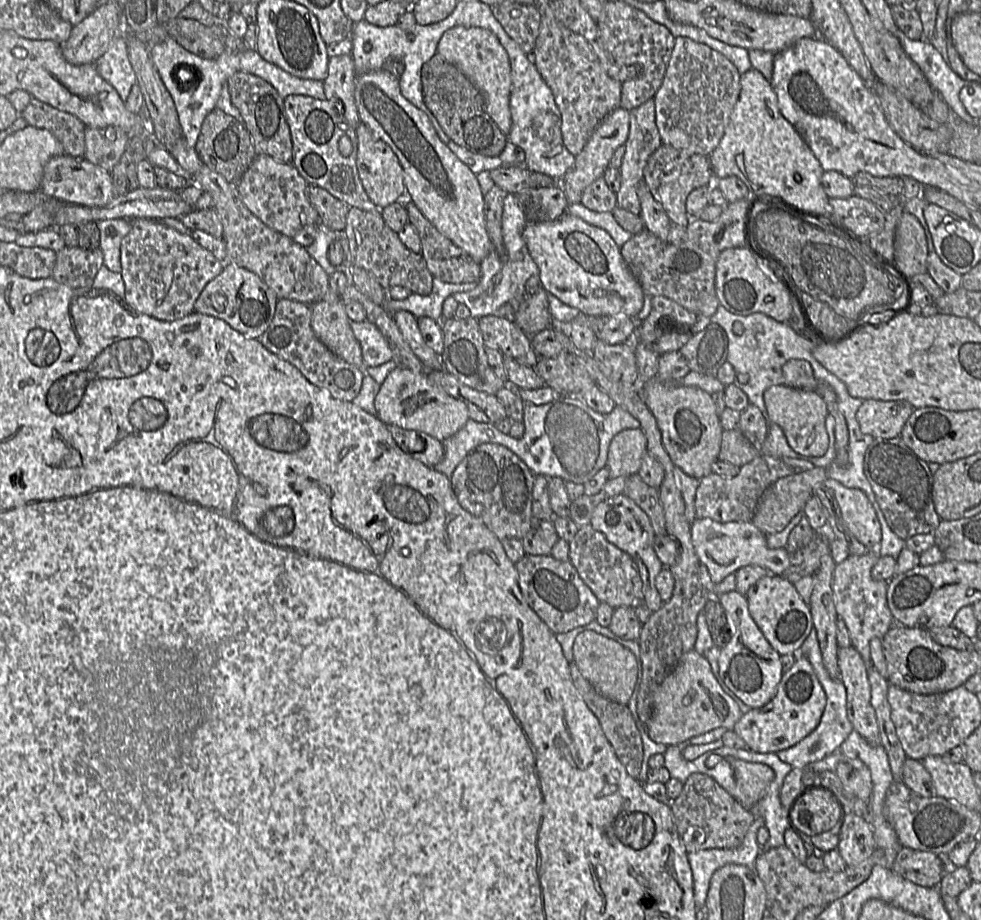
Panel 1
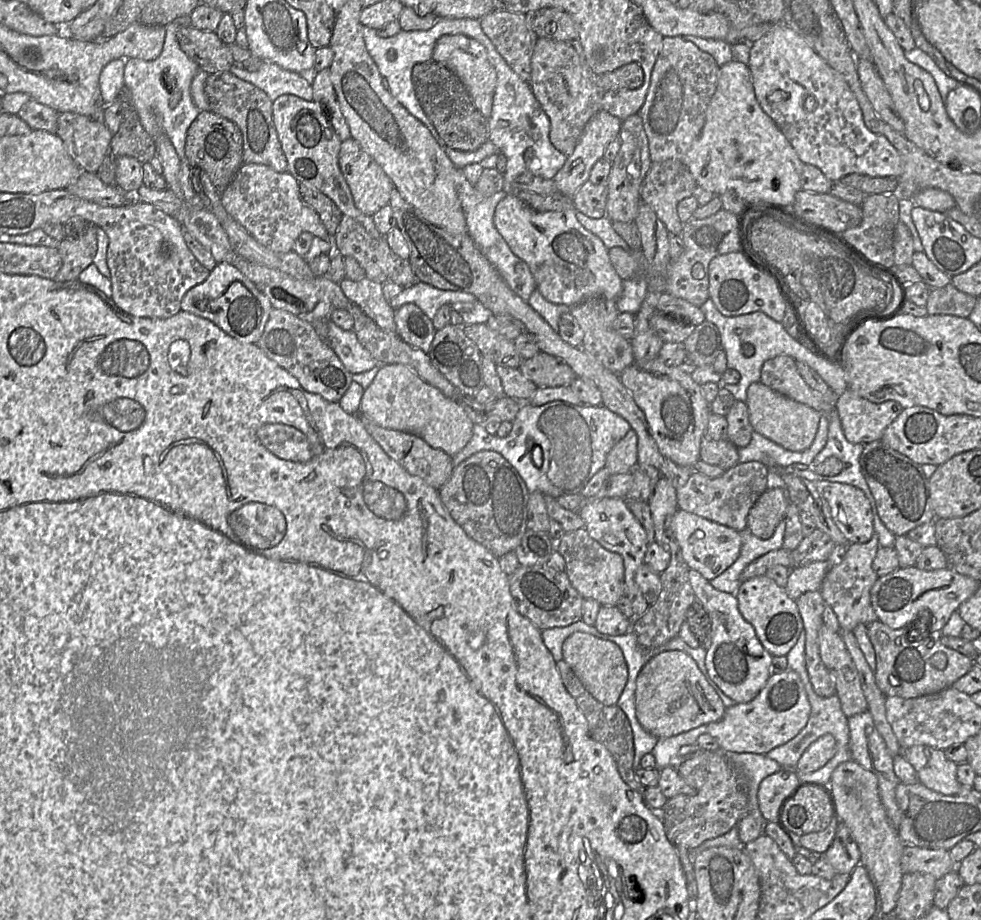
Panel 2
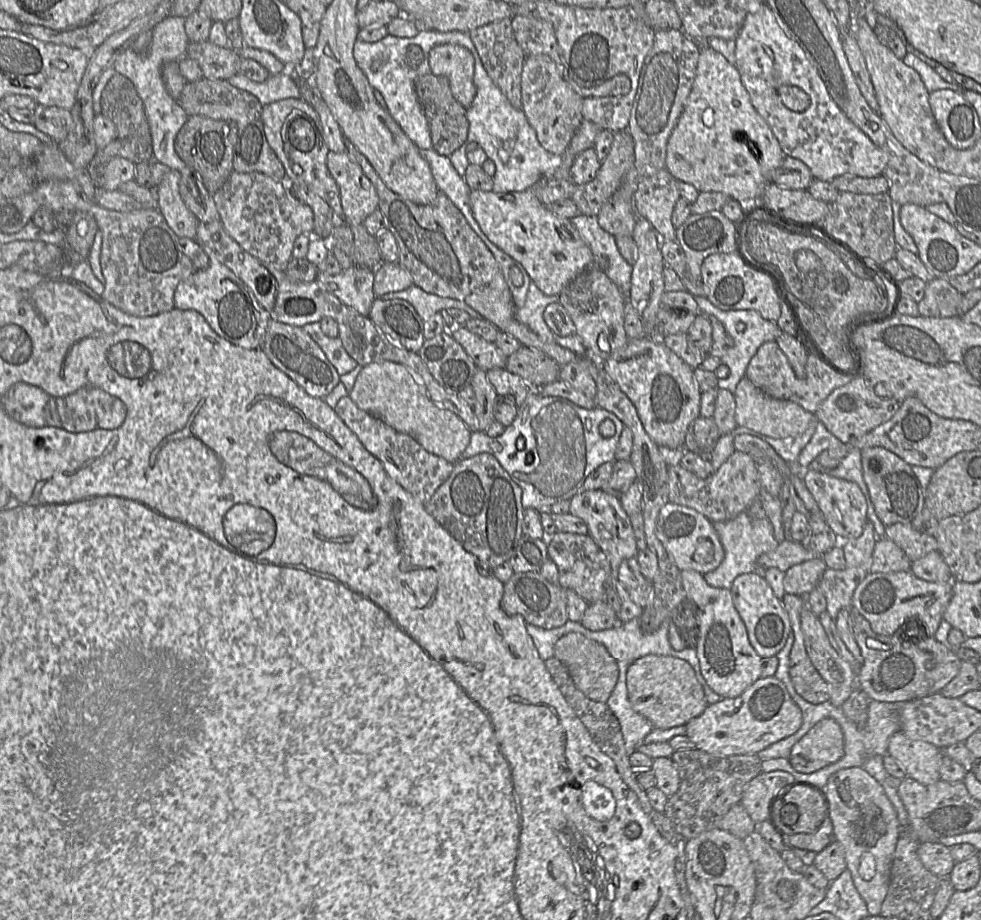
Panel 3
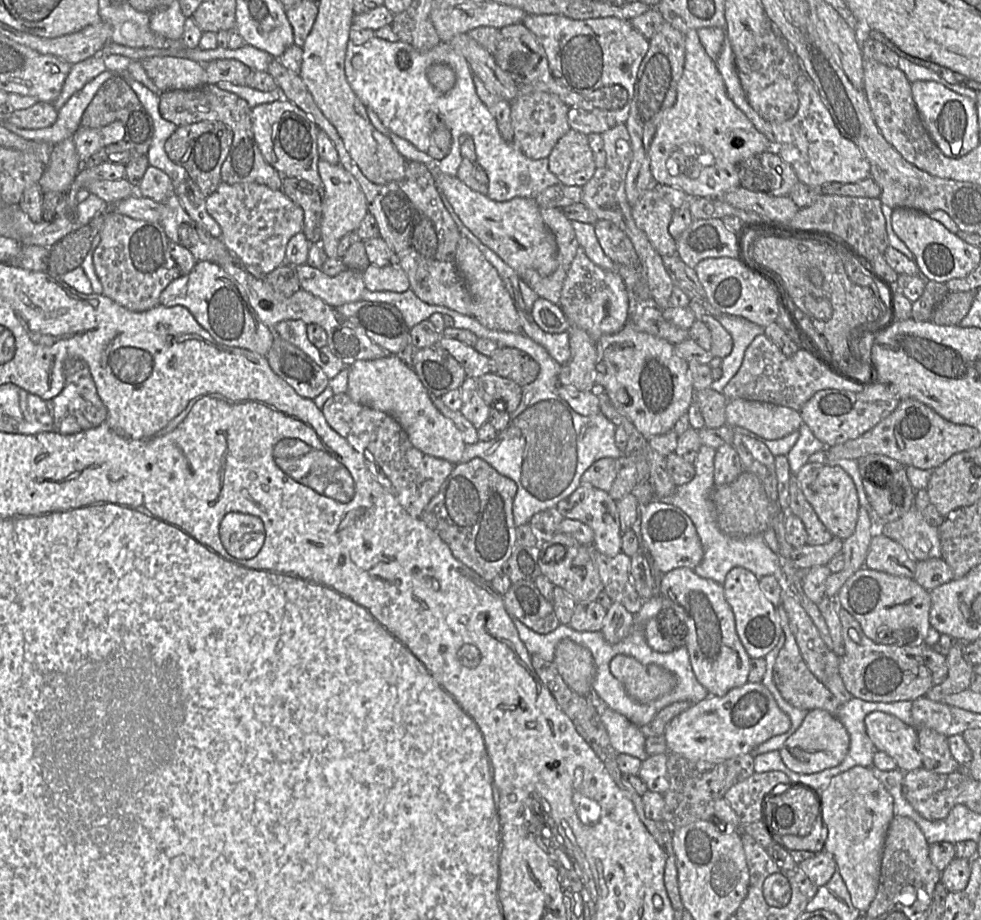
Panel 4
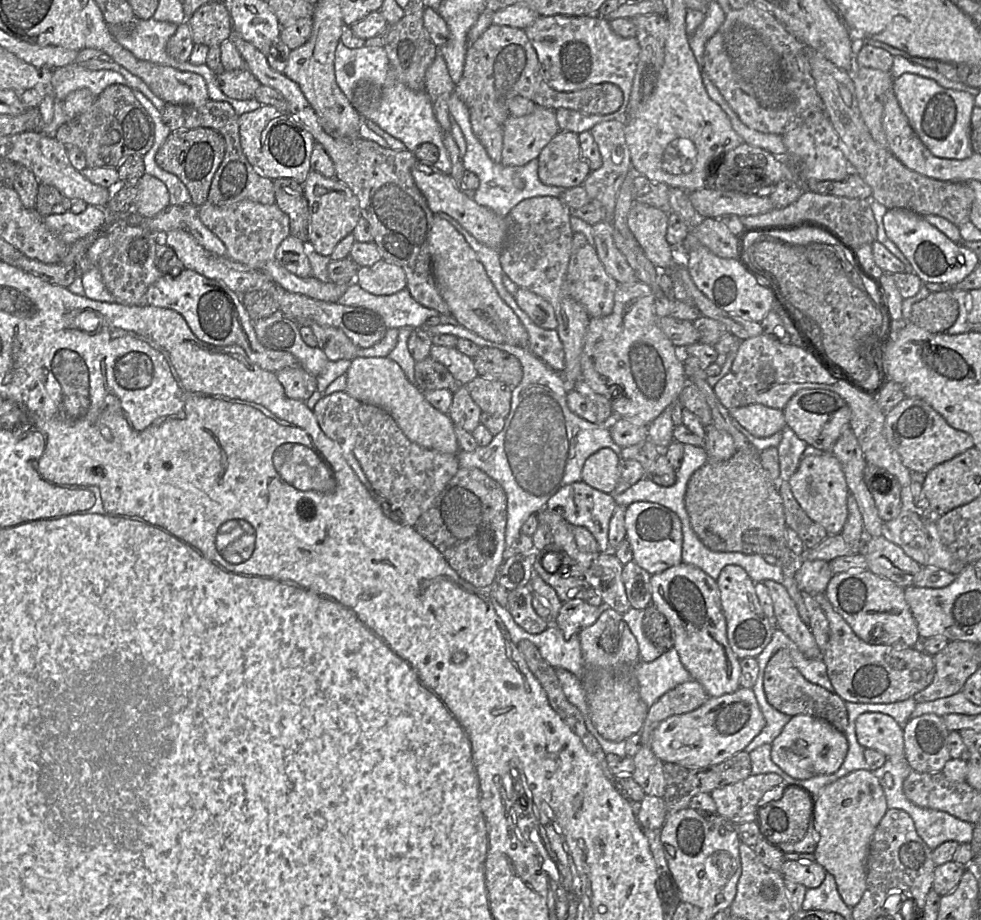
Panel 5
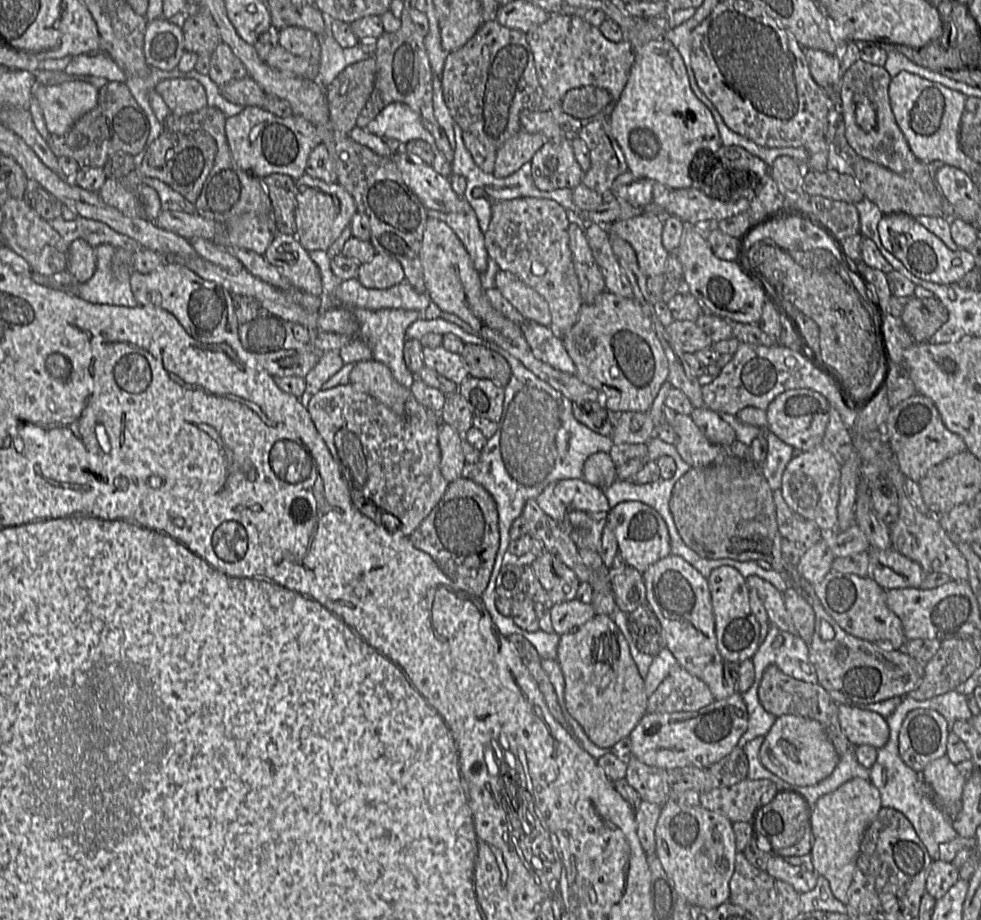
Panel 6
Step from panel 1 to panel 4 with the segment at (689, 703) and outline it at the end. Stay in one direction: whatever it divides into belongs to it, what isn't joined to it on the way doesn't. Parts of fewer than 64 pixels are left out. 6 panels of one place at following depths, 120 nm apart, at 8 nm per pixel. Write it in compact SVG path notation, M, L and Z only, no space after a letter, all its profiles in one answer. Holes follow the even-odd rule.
M616 655L609 667L629 697L638 703L652 702L670 693L677 684L670 670L656 664L644 665L630 656Z

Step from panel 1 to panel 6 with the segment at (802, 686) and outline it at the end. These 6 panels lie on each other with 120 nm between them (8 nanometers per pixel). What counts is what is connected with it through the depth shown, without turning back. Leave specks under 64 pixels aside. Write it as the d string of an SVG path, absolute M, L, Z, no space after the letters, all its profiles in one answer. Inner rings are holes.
M741 693L691 712L646 713L629 735L631 756L665 770L708 767L729 754L747 730L748 712Z

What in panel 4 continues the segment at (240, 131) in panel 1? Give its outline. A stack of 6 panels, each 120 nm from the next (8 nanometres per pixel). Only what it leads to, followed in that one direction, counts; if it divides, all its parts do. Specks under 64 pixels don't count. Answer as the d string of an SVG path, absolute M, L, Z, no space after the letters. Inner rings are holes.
M202 121L180 126L164 145L169 159L184 168L205 198L213 194L221 183L221 167L227 158L233 141L230 127L221 122Z

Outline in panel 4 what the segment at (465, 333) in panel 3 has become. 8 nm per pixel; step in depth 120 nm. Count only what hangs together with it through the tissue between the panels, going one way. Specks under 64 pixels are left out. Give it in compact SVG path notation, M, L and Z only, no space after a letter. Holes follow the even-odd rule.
M444 337L438 344L463 366L467 377L477 379L490 373L490 358L477 352L474 347Z

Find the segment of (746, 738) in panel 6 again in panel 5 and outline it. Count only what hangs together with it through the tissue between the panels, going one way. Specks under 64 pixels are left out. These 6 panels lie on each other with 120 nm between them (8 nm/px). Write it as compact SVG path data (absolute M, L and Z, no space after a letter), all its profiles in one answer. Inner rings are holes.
M764 671L759 673L760 677L756 680L752 690L764 716L765 726L762 731L745 747L744 751L747 753L752 752L761 745L771 744L773 740L781 733L783 727L792 718L789 715L779 712L767 702L763 688Z

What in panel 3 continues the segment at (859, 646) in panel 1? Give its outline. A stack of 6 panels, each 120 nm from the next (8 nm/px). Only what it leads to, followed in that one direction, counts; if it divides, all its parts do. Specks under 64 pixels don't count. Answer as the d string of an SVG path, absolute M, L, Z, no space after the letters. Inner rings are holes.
M869 520L862 535L857 539L841 541L845 568L826 569L818 588L826 599L827 612L834 620L840 610L851 609L853 594L858 585L871 573L872 554L878 537Z

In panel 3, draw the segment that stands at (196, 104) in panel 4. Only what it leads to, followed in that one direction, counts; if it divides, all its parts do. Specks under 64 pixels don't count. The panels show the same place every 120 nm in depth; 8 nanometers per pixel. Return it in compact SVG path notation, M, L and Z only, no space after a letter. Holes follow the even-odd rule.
M202 77L197 81L187 82L177 101L189 117L199 115L236 124L238 134L234 148L233 172L258 172L275 181L286 181L283 164L267 142L262 121L263 105L256 96L232 86L228 80Z

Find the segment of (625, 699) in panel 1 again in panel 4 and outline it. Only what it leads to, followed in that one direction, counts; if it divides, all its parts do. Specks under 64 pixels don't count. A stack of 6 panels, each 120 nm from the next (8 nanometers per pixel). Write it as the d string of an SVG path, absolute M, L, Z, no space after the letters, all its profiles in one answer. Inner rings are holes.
M565 638L558 642L553 662L565 683L578 695L588 697L596 670L590 650Z

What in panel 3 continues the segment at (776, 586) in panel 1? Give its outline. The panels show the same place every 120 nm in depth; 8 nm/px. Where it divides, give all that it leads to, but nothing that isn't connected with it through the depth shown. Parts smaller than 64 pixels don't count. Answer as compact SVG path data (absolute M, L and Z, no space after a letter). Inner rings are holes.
M755 571L737 576L730 592L733 604L745 624L749 642L754 650L761 658L776 656L784 647L792 629L782 600L774 595L763 573Z

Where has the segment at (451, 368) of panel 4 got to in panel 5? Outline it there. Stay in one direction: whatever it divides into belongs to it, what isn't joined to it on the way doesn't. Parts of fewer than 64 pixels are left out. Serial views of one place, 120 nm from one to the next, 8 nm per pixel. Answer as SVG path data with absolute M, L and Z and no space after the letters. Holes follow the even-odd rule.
M430 356L415 364L414 384L421 391L448 389L455 391L460 386L449 370Z

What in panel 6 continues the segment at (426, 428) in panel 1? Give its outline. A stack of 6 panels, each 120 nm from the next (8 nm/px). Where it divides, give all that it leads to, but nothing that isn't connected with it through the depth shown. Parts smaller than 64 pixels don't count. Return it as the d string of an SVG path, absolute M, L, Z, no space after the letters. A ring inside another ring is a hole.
M374 359L355 364L350 373L350 384L390 408L398 415L405 415L405 404L411 392L401 385L391 370Z

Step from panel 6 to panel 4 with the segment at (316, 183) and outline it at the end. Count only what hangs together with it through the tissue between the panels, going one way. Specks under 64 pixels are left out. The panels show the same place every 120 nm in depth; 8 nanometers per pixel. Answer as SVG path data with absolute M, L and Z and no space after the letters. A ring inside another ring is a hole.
M320 160L318 172L323 183L320 245L328 258L337 259L341 238L348 233L355 233L368 214L367 200L357 180L339 163L332 165Z

